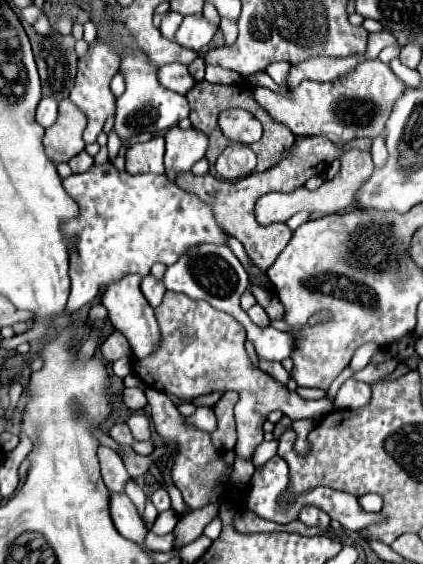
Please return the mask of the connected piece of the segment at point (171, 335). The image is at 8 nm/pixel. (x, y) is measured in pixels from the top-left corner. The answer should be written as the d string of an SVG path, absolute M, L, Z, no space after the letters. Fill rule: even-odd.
M165 292L163 304L155 308L155 318L161 330L159 348L147 356L147 360L133 358L133 374L147 386L165 394L173 394L183 400L191 400L211 392L235 390L243 398L243 424L237 424L237 454L251 458L257 444L263 442L263 422L273 410L281 410L293 420L311 418L321 420L333 410L333 402L303 400L297 392L291 392L285 384L277 382L267 372L255 368L245 352L245 330L229 314L211 308L203 300L191 300L185 294Z

